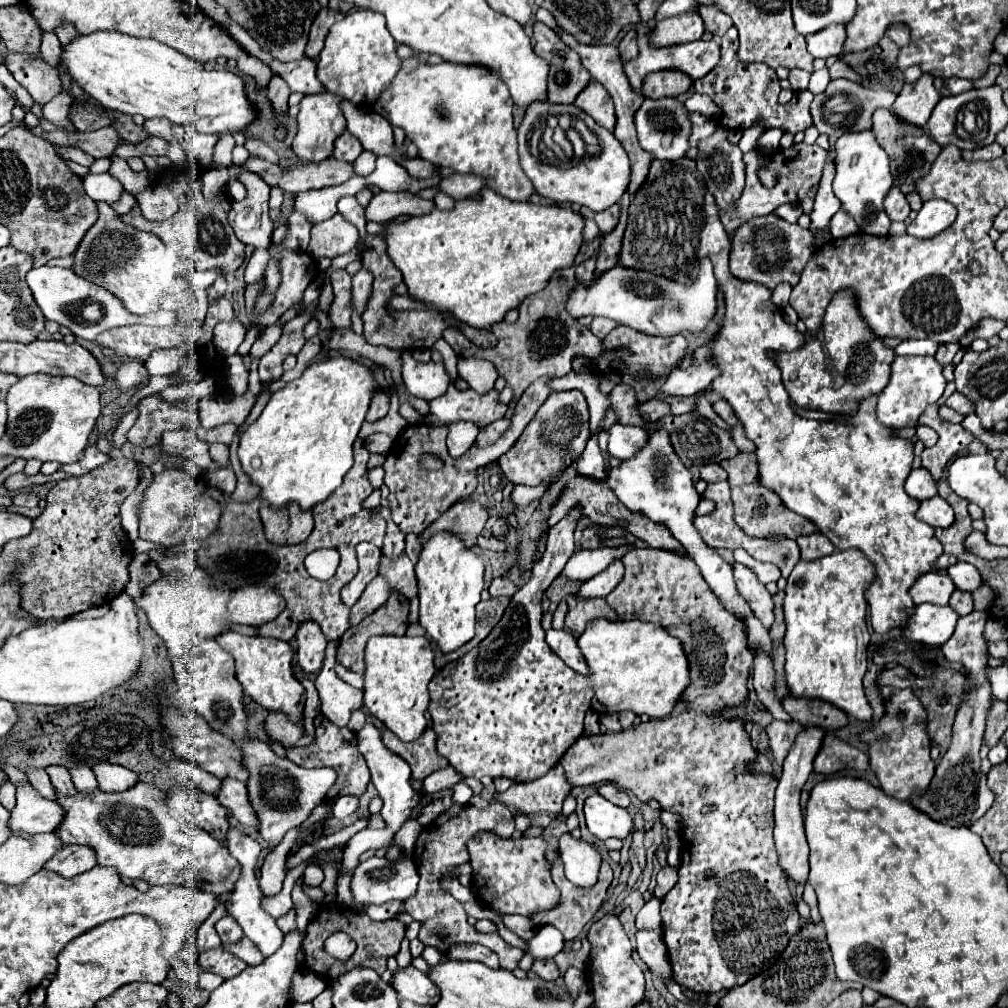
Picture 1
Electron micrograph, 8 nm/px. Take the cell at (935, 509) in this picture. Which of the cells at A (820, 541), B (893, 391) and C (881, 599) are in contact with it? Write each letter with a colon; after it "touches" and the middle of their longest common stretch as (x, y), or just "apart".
A: apart
B: apart
C: touches (922, 520)

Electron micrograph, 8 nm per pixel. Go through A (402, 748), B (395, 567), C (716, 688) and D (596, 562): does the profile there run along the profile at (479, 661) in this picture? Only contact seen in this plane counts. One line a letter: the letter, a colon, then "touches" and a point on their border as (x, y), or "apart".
A: touches (436, 745)
B: apart
C: touches (568, 748)
D: touches (565, 563)

